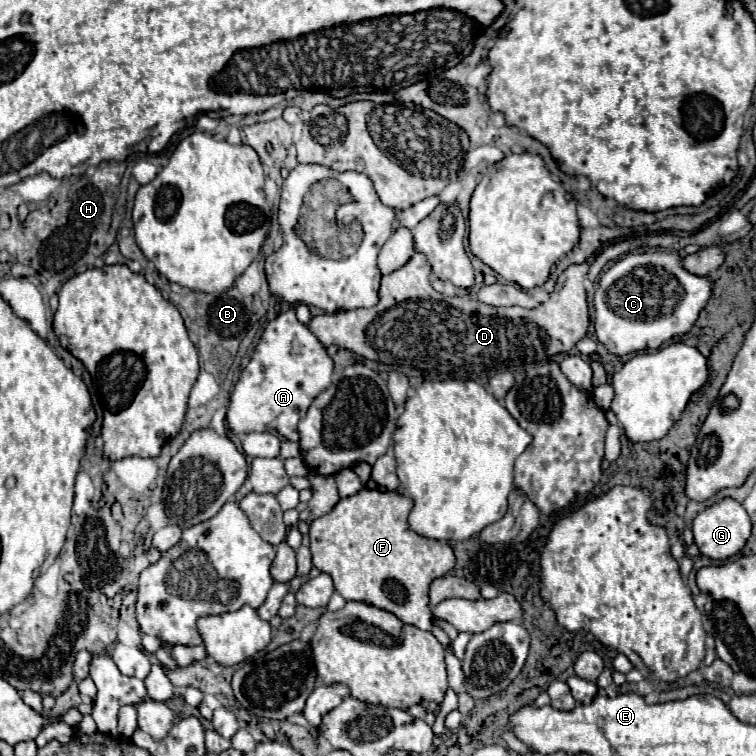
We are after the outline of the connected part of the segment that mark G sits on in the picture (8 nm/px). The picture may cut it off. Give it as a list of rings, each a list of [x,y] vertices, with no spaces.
[[[724,498],[694,518],[692,532],[694,532],[696,546],[700,548],[700,552],[704,556],[708,556],[712,560],[726,560],[746,546],[746,542],[752,534],[752,522],[740,502],[736,502],[734,498]]]

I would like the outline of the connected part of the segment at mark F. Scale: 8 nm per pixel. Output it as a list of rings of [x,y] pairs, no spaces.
[[[360,490],[356,496],[342,498],[336,508],[310,524],[312,562],[320,572],[328,572],[334,588],[350,602],[364,602],[396,614],[406,624],[432,632],[438,642],[450,650],[452,640],[432,622],[428,606],[428,586],[432,580],[448,574],[454,564],[454,552],[448,544],[418,536],[408,526],[412,498],[398,492]]]

